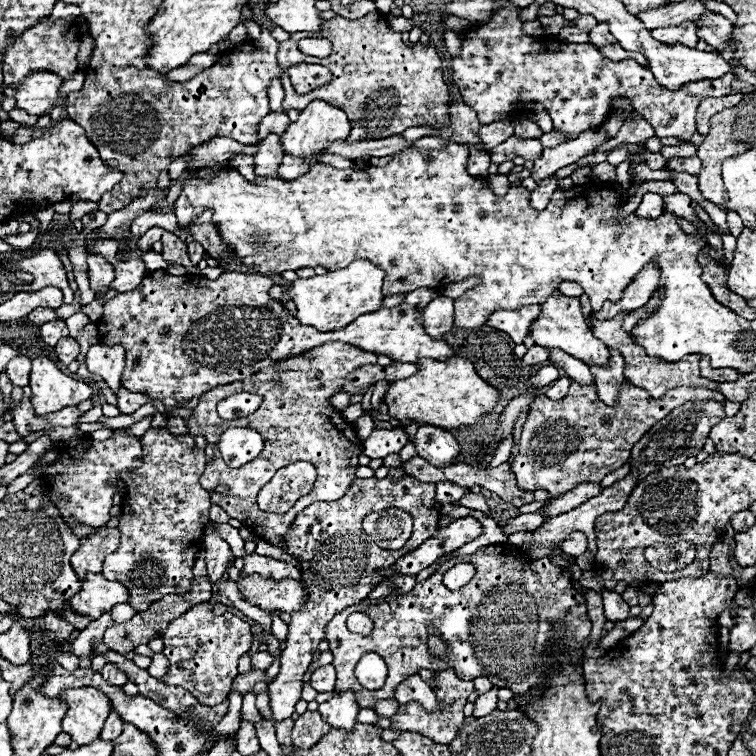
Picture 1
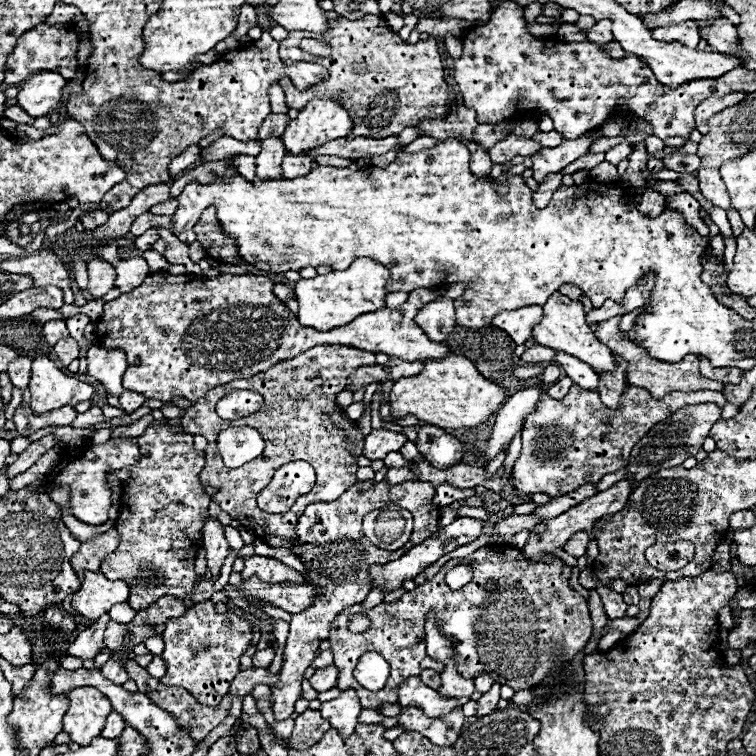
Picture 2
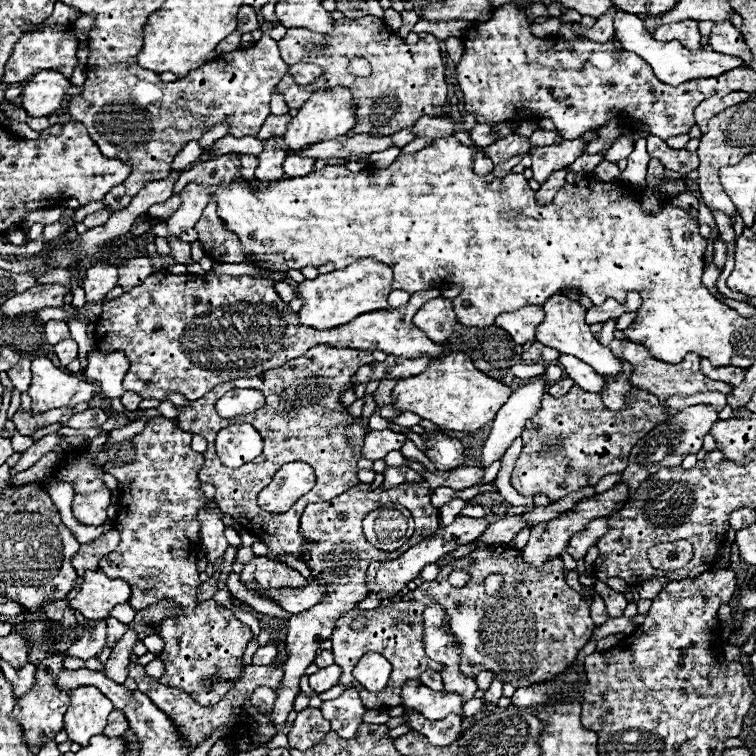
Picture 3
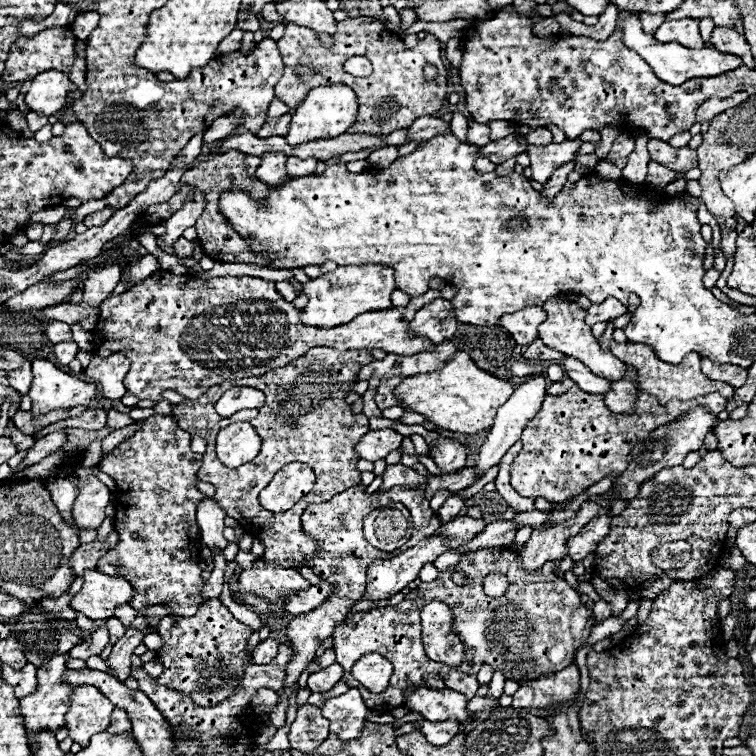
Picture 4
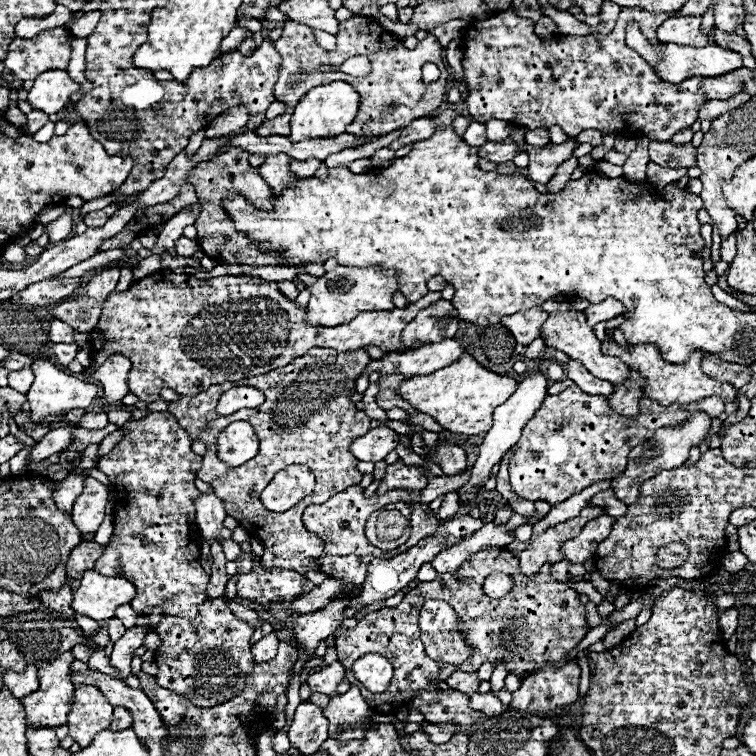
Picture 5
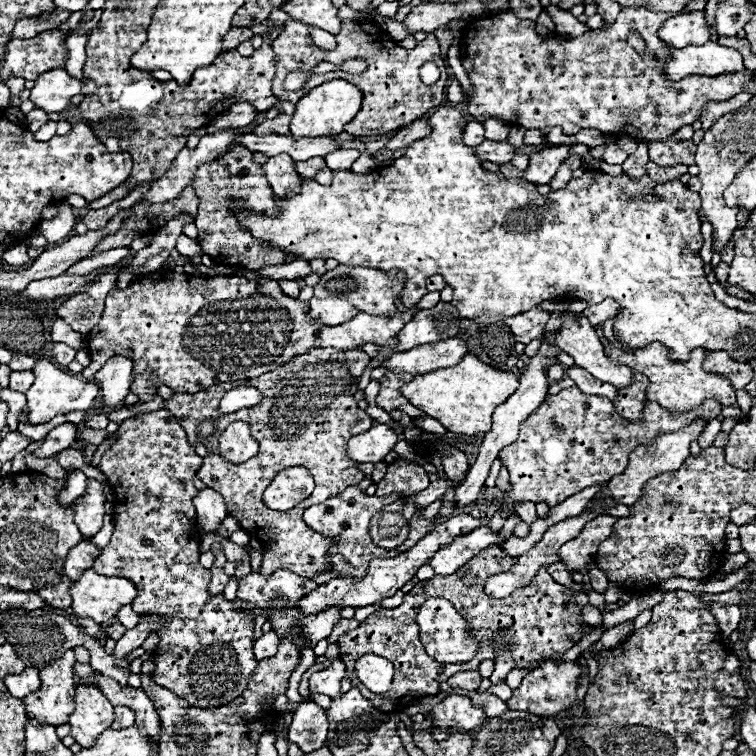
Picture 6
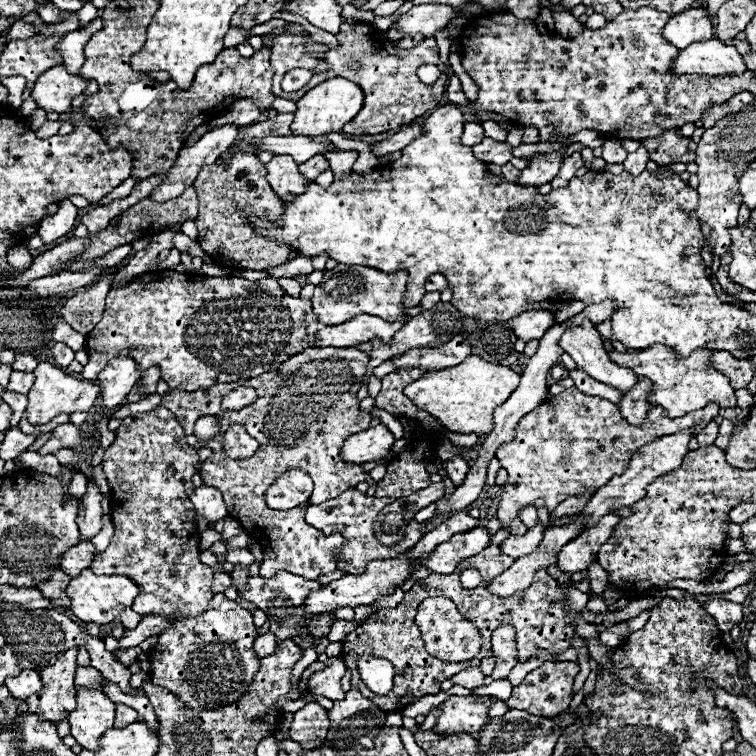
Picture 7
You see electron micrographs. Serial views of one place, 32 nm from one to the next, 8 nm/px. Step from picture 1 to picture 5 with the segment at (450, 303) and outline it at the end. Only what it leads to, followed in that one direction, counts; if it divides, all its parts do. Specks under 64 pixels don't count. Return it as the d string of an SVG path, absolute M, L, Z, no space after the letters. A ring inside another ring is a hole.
M438 300L430 308L420 310L416 314L416 318L410 324L406 324L406 328L402 330L402 344L406 348L410 348L414 344L414 340L418 340L418 342L440 342L444 338L454 338L456 332L458 332L458 318L454 316L452 304L446 300Z

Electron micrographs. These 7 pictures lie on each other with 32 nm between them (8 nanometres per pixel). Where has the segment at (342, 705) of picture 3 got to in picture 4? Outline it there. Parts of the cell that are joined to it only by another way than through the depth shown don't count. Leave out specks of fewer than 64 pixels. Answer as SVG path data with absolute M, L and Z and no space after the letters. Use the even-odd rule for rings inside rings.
M350 688L346 694L330 698L322 706L324 716L330 720L330 732L336 734L340 740L354 740L362 736L362 726L370 708L364 704L360 690Z

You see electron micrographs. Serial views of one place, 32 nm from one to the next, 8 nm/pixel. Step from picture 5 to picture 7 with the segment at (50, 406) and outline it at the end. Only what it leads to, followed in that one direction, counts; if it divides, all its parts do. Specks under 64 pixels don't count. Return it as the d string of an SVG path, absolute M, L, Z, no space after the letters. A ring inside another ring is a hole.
M40 362L34 370L34 386L32 386L32 392L28 392L28 408L26 408L26 418L30 424L38 426L38 424L48 424L52 418L56 418L58 414L72 414L72 412L88 412L98 394L100 394L100 388L92 382L86 382L86 380L80 380L80 378L74 378L66 372L62 372L60 368L48 364L48 362Z

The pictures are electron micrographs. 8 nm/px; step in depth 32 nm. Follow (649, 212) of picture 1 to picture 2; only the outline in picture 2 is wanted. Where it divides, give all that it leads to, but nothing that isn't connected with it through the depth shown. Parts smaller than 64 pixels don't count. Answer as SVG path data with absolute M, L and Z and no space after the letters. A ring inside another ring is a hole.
M648 190L642 194L642 202L638 208L640 208L640 212L644 212L648 216L658 216L664 210L664 196L654 190Z

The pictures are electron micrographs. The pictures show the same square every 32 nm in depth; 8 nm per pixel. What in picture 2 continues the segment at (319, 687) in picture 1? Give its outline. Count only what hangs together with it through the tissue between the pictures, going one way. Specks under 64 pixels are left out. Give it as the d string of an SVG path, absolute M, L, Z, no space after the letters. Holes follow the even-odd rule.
M326 666L326 668L318 668L314 672L314 676L310 678L310 684L316 692L326 692L326 690L336 686L336 680L338 680L338 668Z

